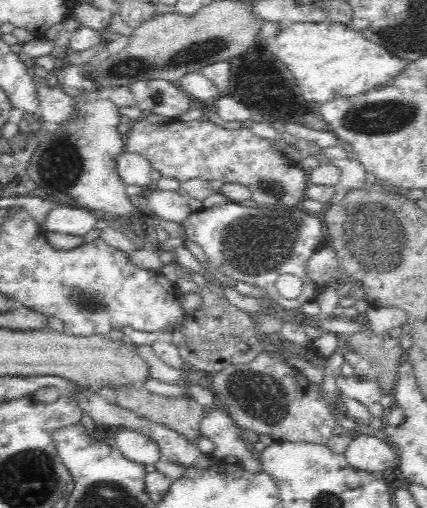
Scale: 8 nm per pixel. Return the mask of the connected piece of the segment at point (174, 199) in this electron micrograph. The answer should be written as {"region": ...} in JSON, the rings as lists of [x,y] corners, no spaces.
{"region":[[[150,187],[146,191],[148,205],[153,211],[153,220],[164,219],[181,224],[193,211],[189,205],[189,197],[175,191]]]}

